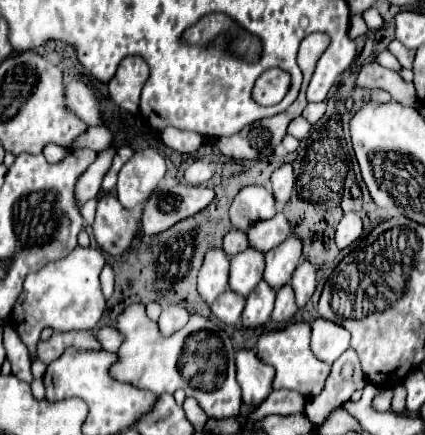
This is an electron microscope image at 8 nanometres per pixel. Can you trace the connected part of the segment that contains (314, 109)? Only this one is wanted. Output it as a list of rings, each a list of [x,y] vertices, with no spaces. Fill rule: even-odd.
[[[321,101],[321,103],[307,103],[307,107],[305,107],[305,111],[303,111],[303,117],[311,123],[311,125],[315,125],[321,117],[323,117],[323,113],[325,113],[325,103]]]

